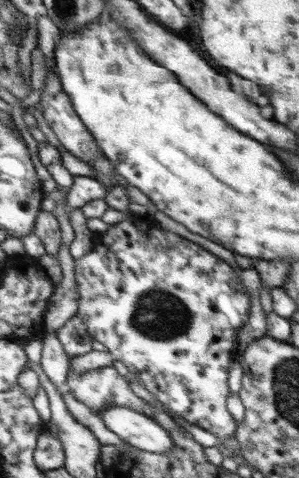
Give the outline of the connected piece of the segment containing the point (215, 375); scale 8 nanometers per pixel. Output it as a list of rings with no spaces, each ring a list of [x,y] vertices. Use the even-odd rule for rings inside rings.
[[[134,209],[127,218],[121,222],[112,225],[107,232],[102,233],[102,241],[97,240],[98,244],[92,253],[86,257],[76,260],[77,291],[80,294],[78,305],[79,316],[89,327],[91,334],[109,347],[117,360],[122,361],[130,372],[135,374],[139,381],[146,385],[146,388],[155,394],[154,396],[163,405],[168,407],[172,413],[188,420],[190,424],[196,425],[208,432],[211,432],[219,439],[219,442],[226,442],[238,434],[240,421],[234,418],[229,409],[230,393],[230,363],[240,358],[239,337],[241,331],[251,320],[251,309],[253,308],[253,299],[249,289],[246,288],[245,279],[240,269],[230,265],[228,261],[220,259],[212,251],[208,251],[199,245],[190,241],[190,237],[182,237],[174,231],[163,229],[160,224],[153,220],[150,211]]]

